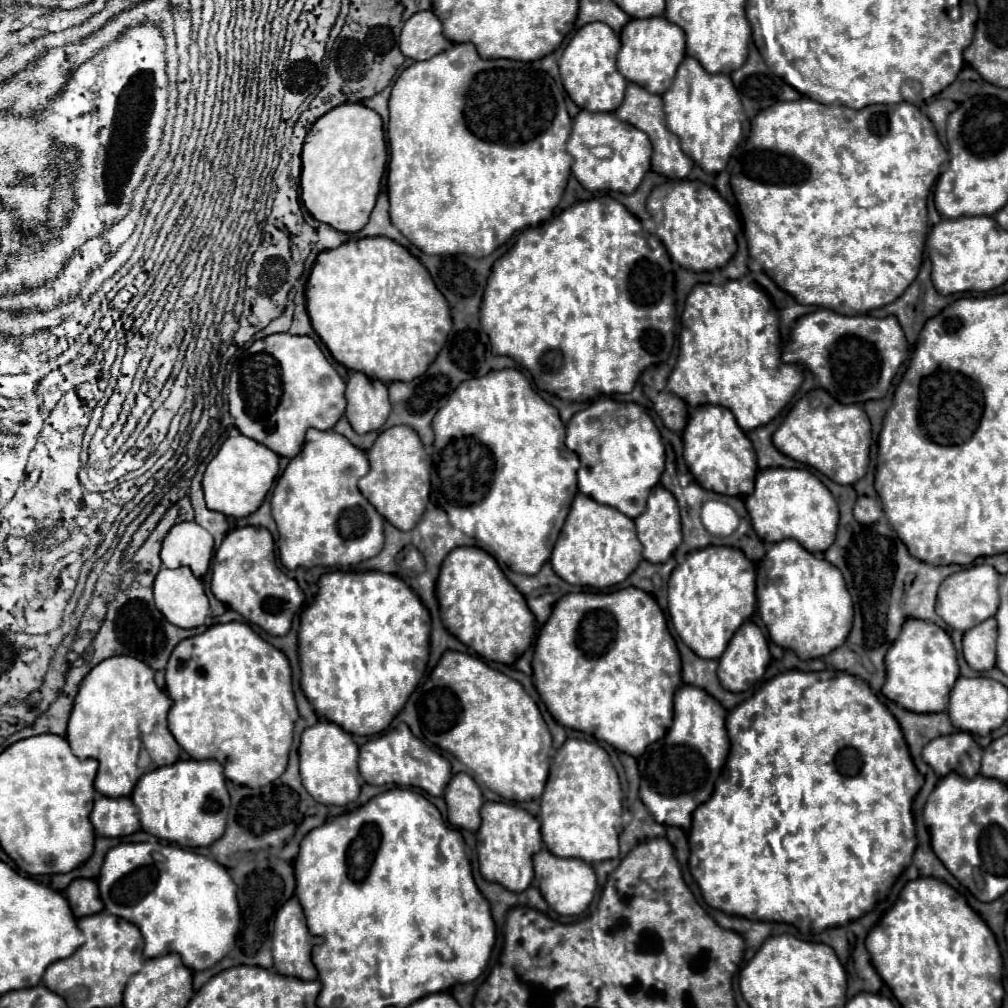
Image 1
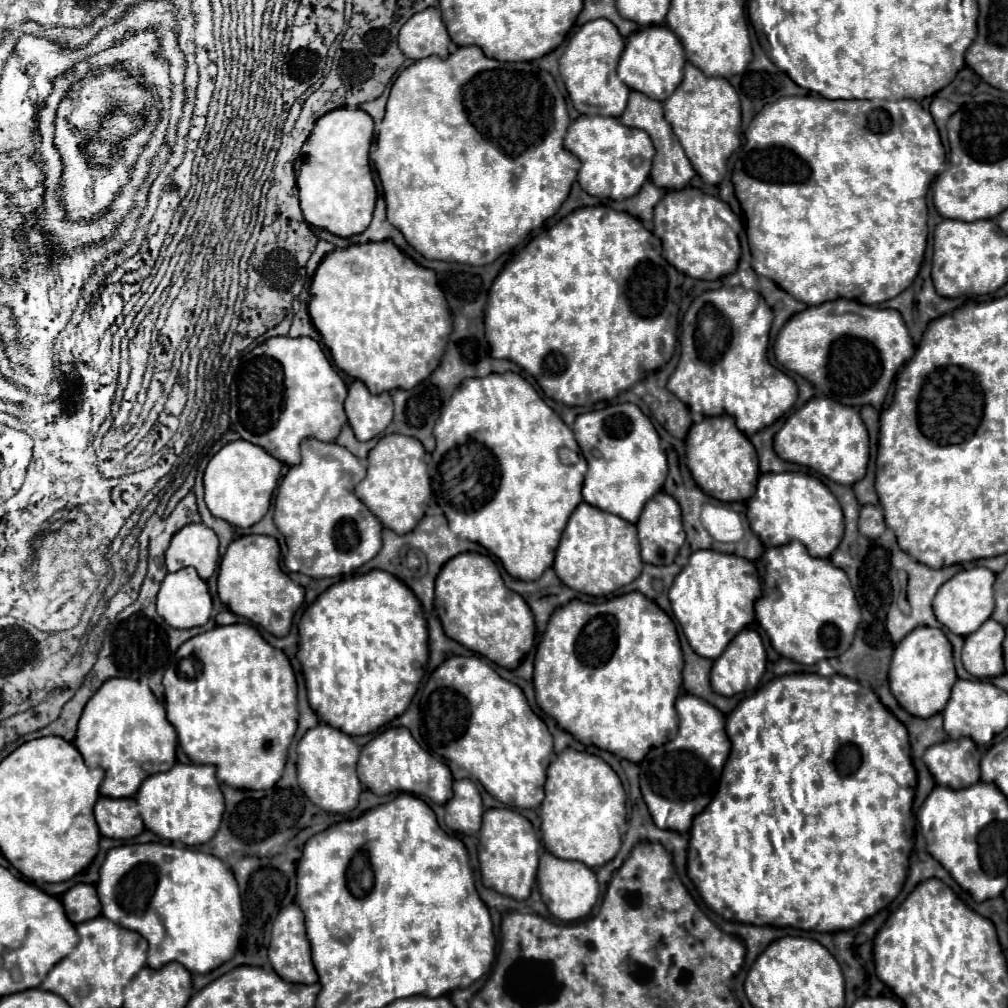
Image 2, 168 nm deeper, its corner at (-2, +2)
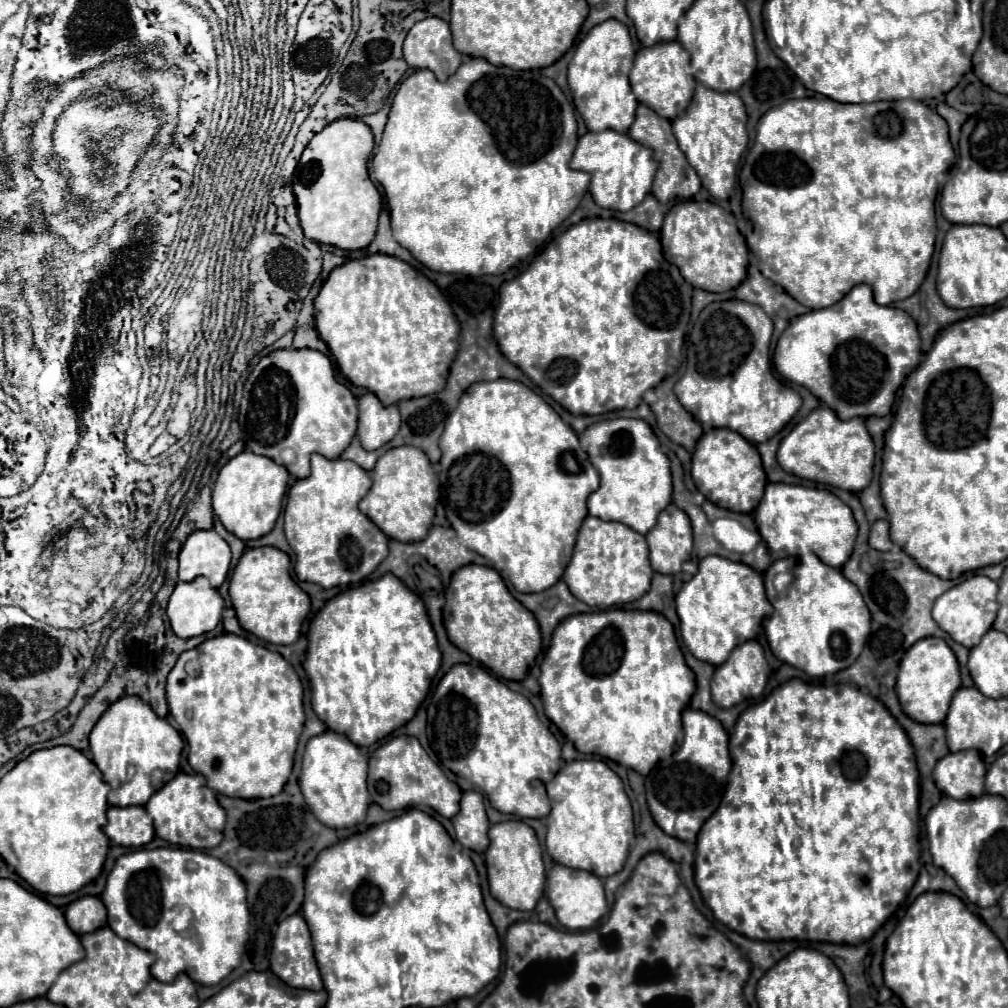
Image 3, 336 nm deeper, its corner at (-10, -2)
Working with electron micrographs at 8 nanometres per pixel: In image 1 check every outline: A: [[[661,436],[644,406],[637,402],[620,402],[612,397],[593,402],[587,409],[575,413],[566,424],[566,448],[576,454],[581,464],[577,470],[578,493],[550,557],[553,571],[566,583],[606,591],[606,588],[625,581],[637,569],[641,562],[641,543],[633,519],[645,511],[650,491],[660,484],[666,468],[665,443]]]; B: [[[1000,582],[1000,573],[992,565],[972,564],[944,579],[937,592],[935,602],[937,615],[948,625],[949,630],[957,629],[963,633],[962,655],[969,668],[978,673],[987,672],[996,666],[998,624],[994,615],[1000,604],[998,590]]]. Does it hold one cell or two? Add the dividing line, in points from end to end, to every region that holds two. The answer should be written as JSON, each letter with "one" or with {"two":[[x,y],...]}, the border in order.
{"A":{"two":[[578,492],[587,494],[601,504],[612,506],[632,519]]},"B":{"two":[[993,617],[990,616],[970,627],[964,634]]}}

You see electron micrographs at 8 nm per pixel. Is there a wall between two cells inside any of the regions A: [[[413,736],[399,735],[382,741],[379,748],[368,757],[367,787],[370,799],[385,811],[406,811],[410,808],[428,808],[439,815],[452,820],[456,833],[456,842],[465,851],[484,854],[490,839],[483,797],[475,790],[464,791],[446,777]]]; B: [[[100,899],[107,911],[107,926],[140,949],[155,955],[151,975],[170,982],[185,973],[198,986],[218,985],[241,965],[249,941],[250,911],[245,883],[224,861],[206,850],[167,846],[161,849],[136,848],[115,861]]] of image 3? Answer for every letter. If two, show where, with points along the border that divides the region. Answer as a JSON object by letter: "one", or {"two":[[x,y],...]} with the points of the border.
{"A":{"two":[[462,792],[459,799],[459,810],[452,819]]},"B":"one"}

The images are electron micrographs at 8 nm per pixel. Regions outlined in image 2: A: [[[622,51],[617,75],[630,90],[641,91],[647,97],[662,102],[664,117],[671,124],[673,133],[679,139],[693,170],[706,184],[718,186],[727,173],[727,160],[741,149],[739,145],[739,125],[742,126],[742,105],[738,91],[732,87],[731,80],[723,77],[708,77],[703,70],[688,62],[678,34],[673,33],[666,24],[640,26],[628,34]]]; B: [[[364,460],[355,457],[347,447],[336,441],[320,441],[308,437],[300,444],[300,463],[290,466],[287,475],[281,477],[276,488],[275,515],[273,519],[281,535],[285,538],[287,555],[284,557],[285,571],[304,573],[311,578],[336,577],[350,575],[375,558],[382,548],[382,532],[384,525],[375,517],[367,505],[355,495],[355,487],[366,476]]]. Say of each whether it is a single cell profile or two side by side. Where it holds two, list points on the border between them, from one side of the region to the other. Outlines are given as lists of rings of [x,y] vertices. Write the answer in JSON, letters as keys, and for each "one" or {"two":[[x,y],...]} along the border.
{"A":{"two":[[687,61],[683,66],[682,79],[664,102]]},"B":"one"}

